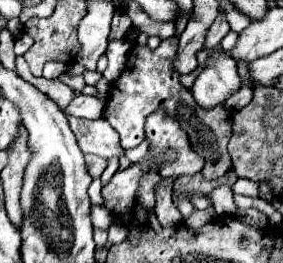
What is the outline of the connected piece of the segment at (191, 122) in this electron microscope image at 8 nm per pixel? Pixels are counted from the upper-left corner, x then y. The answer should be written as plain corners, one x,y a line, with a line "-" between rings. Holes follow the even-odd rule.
177,37
161,41
161,45
155,51
151,51
149,47
135,45
129,53
125,71
121,73
121,77
113,83
113,89
109,91
109,99
107,99
103,117
119,133
121,147
129,149
129,147
137,147
141,143
141,139
144,139
146,117
153,113
159,105
163,105
167,109
167,113
187,131
195,153
205,159
205,167
201,173
207,179
219,179
231,167
229,165
231,159
227,153
227,143
231,137
231,113
223,105
217,105
211,109
201,107
193,99
191,91
181,87
179,73
173,67
173,63
177,59
177,47
179,47
-
143,57
147,57
147,59
143,61

